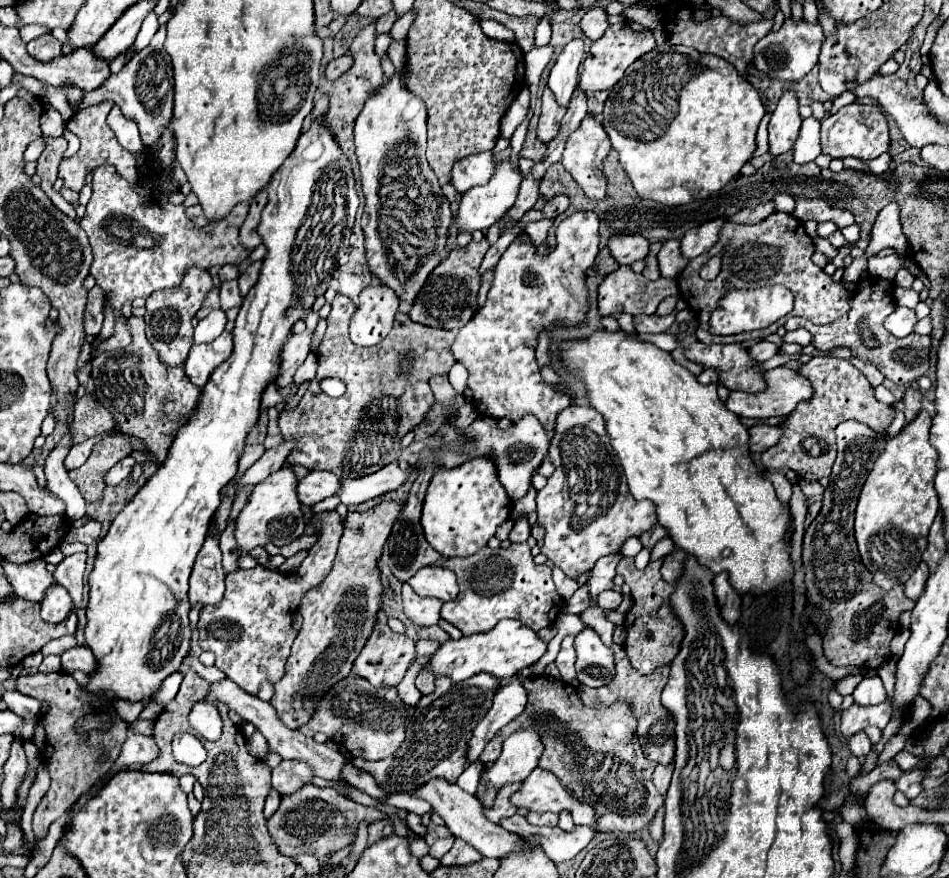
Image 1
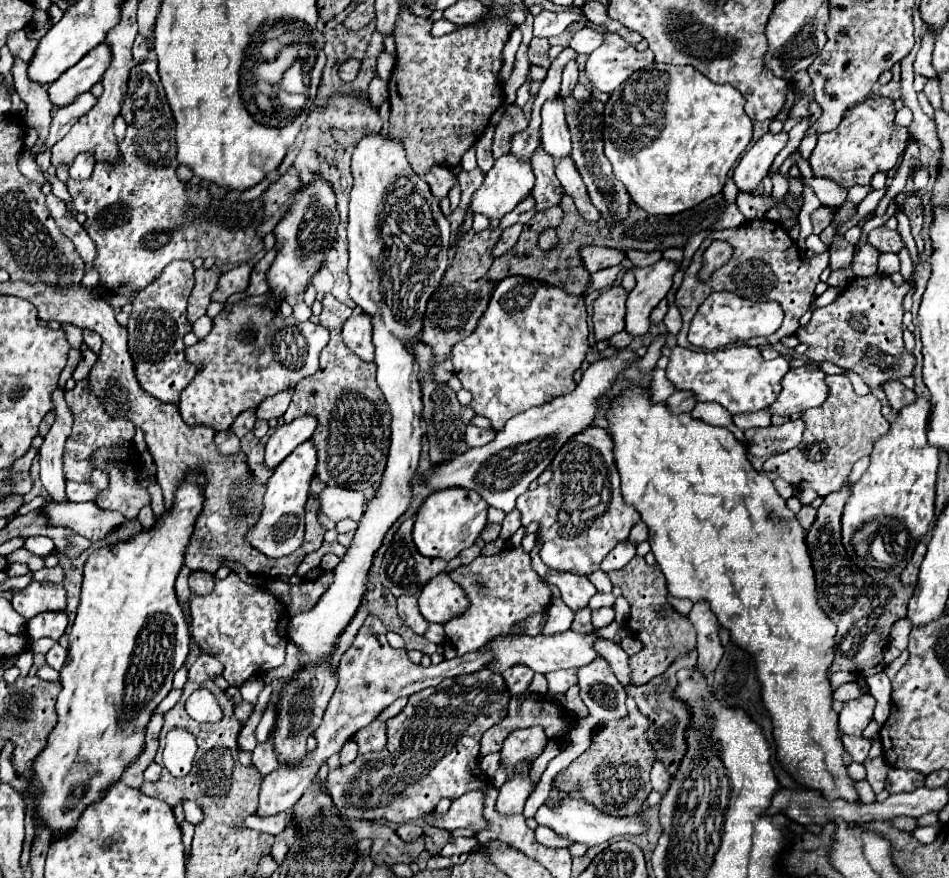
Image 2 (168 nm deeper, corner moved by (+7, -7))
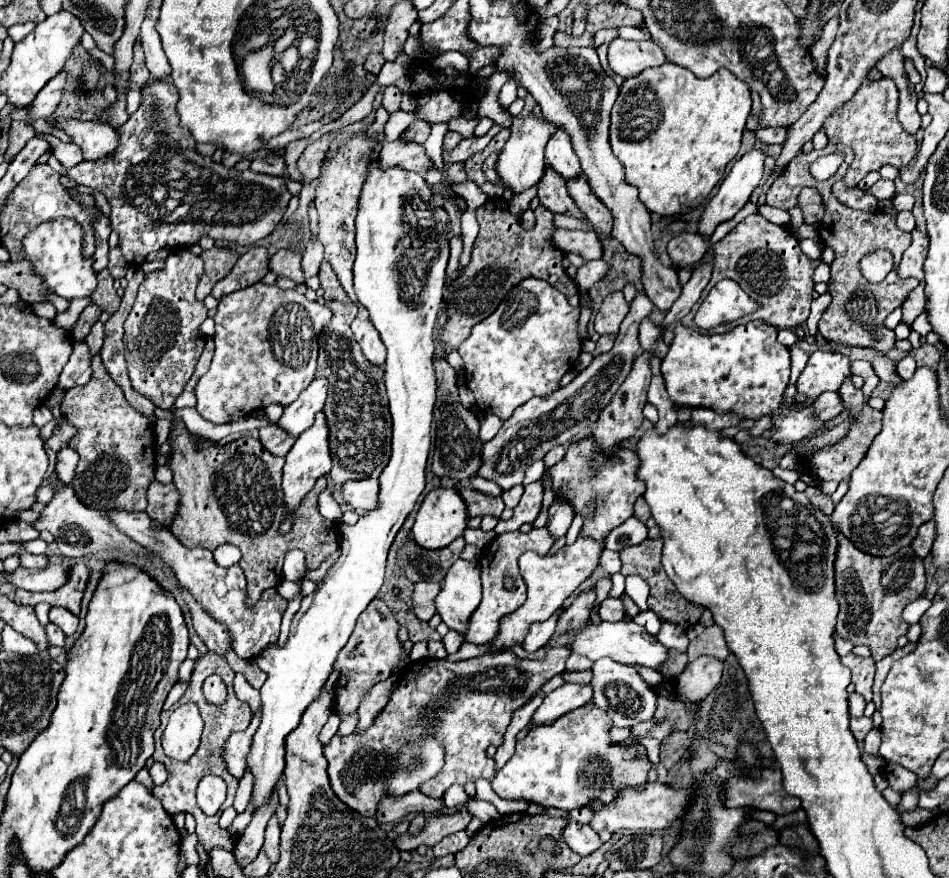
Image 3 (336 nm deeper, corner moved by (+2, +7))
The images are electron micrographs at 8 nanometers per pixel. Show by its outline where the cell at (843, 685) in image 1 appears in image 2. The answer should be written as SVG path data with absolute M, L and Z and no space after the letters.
M848 682L848 684L842 684L840 688L834 690L834 700L840 700L840 702L846 702L846 700L852 700L852 698L858 698L862 692L862 686L858 682Z

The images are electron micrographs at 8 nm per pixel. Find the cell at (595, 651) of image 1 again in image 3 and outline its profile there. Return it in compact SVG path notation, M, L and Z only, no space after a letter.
M599 658L593 666L593 700L595 704L605 710L609 714L609 718L613 720L615 726L619 728L633 728L639 722L651 720L655 710L657 710L657 694L653 690L653 686L649 686L635 668L631 666L623 666L617 664L609 658Z

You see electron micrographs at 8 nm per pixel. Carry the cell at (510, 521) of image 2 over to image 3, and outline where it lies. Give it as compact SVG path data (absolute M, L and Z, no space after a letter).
M519 484L519 486L513 486L511 490L503 490L501 498L503 498L503 502L505 502L507 508L515 508L517 502L519 502L519 498L521 498L521 494L523 494L523 486Z

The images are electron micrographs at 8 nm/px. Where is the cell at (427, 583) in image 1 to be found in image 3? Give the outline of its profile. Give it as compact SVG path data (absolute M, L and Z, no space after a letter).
M457 560L449 574L443 580L443 588L435 600L437 606L437 614L441 616L441 620L455 632L459 632L465 638L465 632L469 628L469 618L475 612L475 608L481 602L481 568L479 562L467 562L467 560Z

